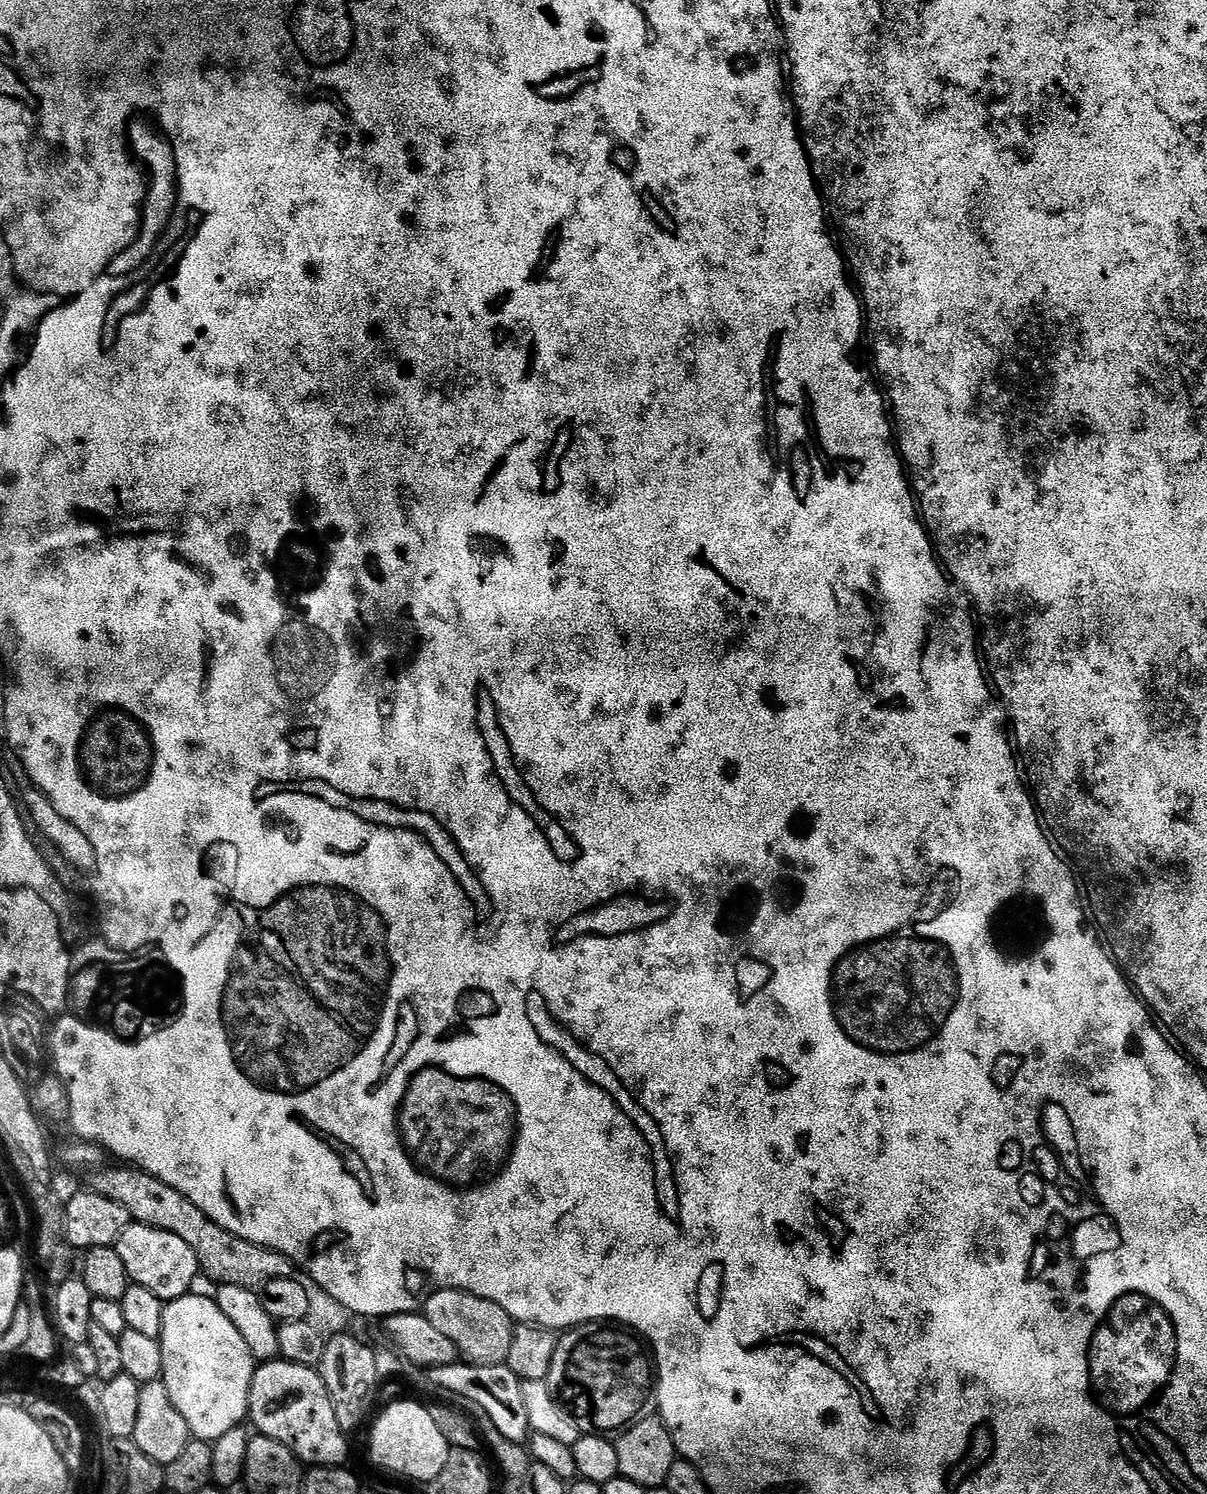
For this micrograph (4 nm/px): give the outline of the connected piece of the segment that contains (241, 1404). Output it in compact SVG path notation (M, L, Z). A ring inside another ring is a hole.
M189 1294L169 1300L164 1306L164 1325L159 1341L162 1346L162 1377L166 1390L170 1390L170 1402L178 1406L178 1414L186 1418L186 1426L198 1440L215 1442L226 1430L241 1427L249 1419L248 1399L250 1386L258 1367L258 1361L250 1354L246 1338L238 1334L238 1326L226 1318L211 1295Z

